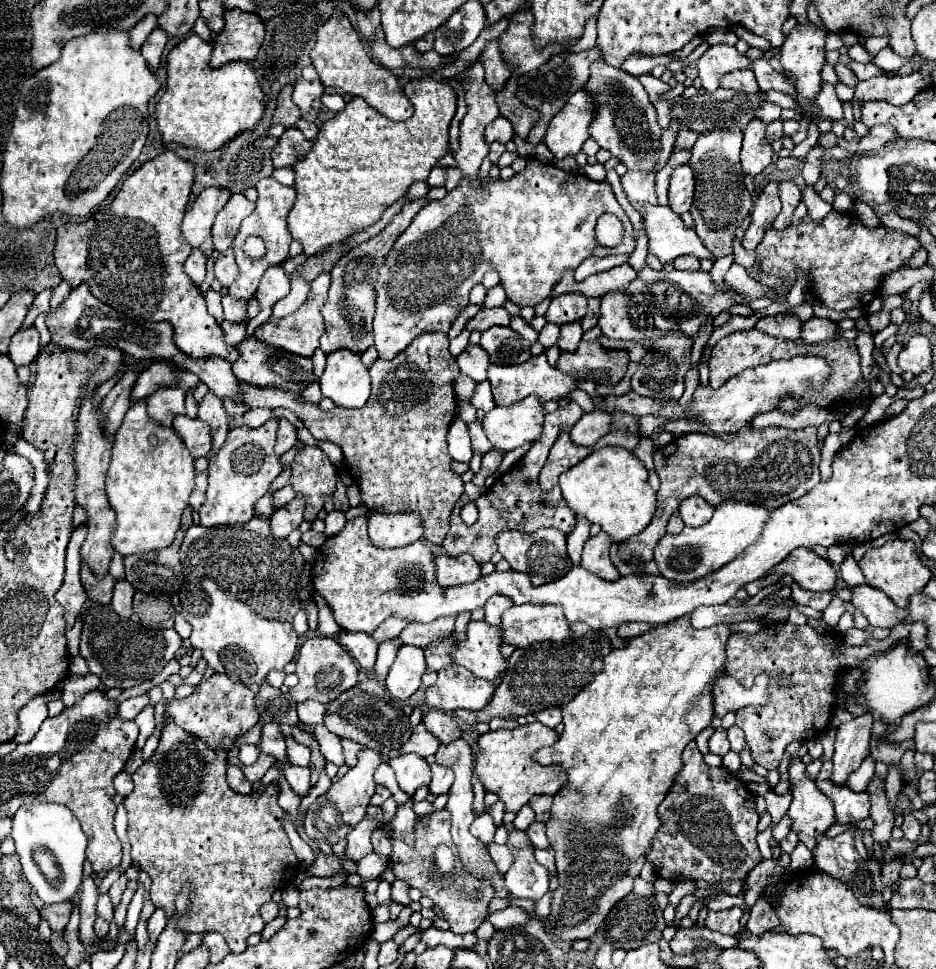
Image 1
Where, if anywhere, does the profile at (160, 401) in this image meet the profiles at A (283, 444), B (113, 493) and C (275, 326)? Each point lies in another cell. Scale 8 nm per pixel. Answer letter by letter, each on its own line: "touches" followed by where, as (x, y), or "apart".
A: apart
B: touches (151, 416)
C: apart

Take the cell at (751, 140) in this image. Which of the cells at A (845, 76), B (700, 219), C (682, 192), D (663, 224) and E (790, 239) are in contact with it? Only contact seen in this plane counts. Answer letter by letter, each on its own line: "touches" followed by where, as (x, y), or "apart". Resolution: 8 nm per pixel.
A: apart
B: touches (740, 153)
C: apart
D: apart
E: apart

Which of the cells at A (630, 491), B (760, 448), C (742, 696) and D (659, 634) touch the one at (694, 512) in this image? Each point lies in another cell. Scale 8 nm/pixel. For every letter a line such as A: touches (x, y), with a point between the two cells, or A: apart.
A: apart
B: touches (694, 495)
C: apart
D: apart

